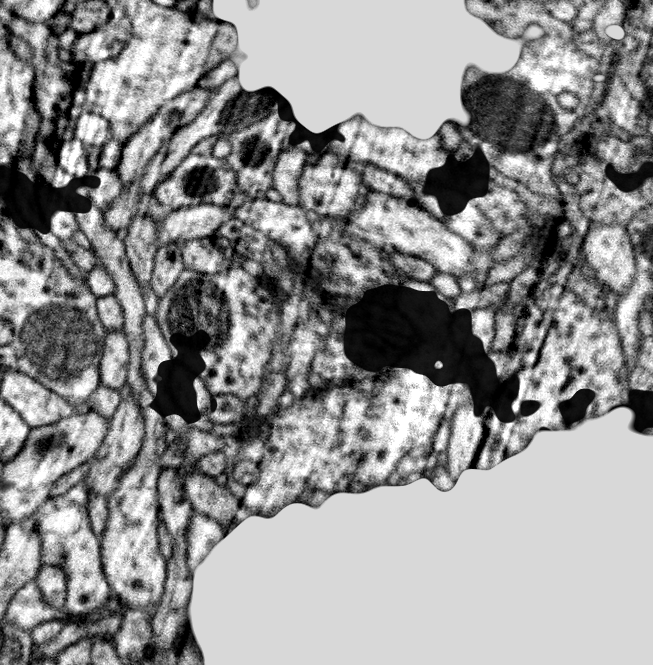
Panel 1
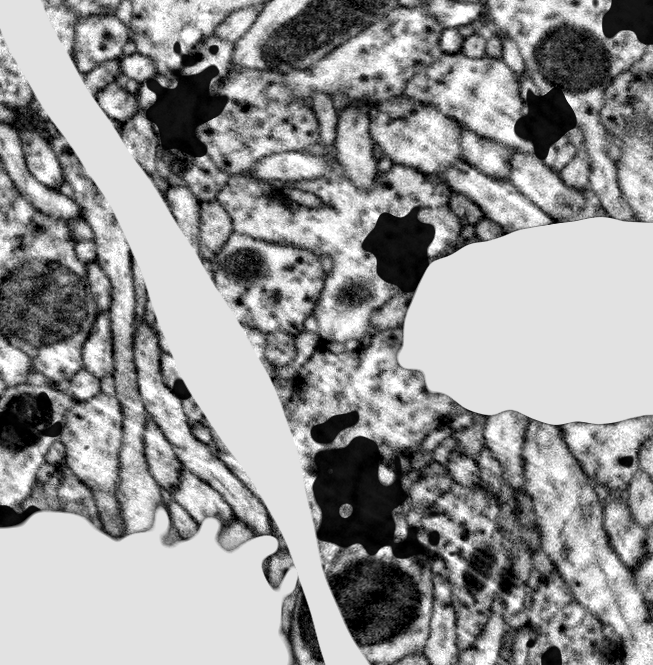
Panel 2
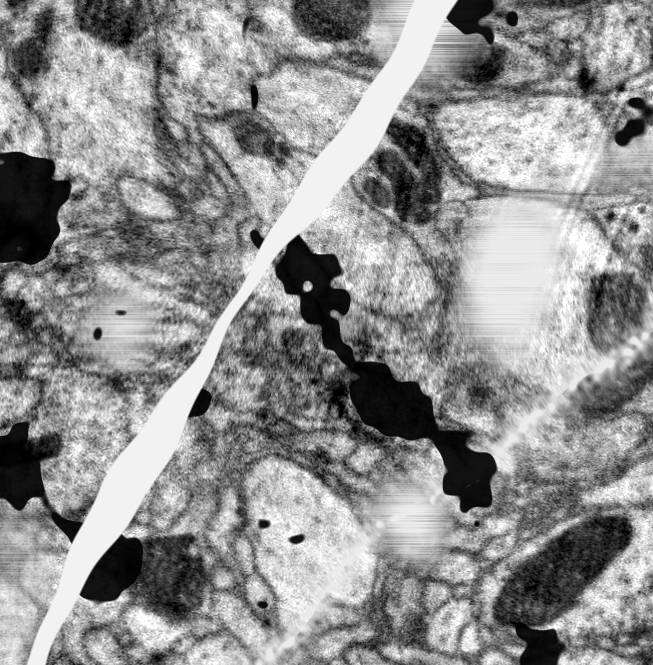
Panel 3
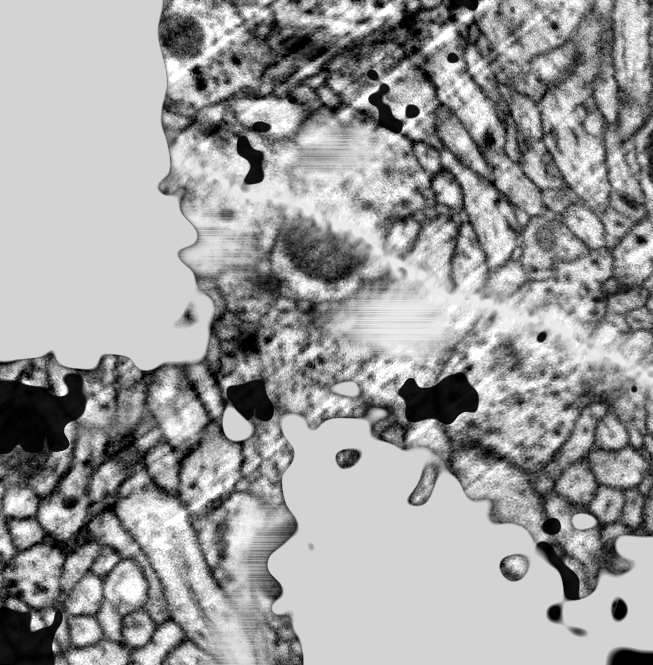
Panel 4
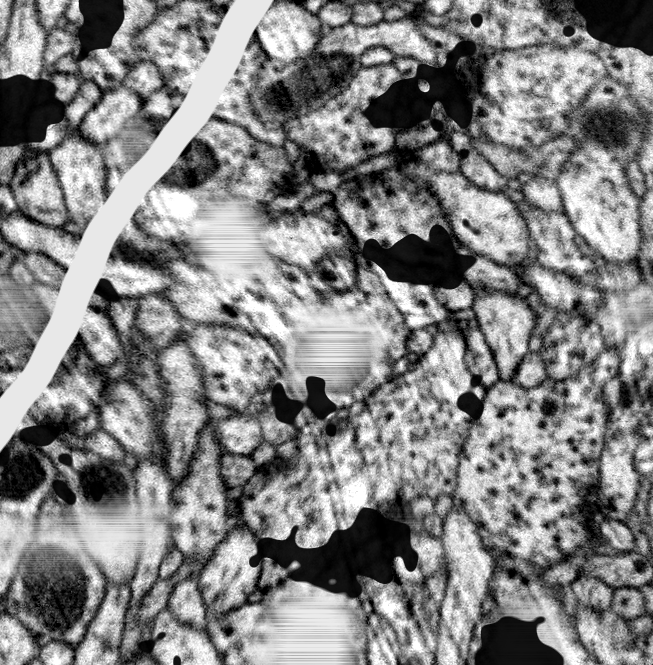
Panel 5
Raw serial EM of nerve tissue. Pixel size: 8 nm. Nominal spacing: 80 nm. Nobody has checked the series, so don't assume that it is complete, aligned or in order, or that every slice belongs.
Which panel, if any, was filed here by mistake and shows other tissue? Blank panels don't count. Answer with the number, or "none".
3

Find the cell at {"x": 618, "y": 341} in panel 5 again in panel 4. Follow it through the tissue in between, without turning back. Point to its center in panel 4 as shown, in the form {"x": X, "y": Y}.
{"x": 585, "y": 224}

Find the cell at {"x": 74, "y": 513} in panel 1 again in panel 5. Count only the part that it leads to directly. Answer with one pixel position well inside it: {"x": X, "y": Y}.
{"x": 57, "y": 590}

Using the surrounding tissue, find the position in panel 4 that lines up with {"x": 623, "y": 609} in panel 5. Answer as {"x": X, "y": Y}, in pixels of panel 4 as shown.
{"x": 603, "y": 515}

